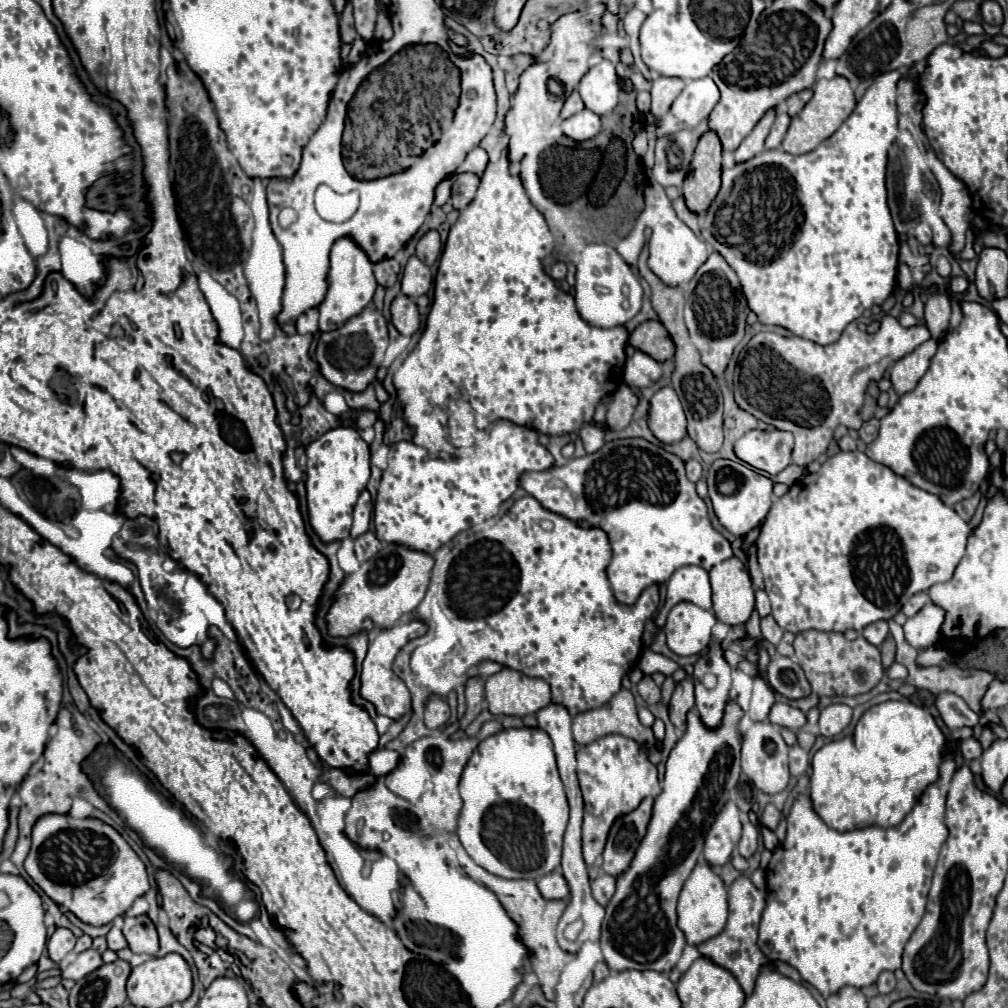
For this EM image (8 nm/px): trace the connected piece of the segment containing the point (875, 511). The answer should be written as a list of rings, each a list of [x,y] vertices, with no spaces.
[[[860,450],[838,452],[836,456],[828,458],[816,474],[806,474],[802,480],[798,480],[794,486],[790,486],[790,490],[782,498],[772,500],[772,508],[770,508],[770,512],[766,516],[766,522],[760,530],[760,536],[756,540],[758,562],[760,562],[764,582],[766,582],[764,590],[770,598],[770,604],[772,604],[772,616],[774,616],[774,620],[780,628],[784,628],[792,634],[798,634],[798,632],[804,632],[804,630],[824,630],[824,632],[856,630],[856,632],[862,632],[872,622],[890,620],[910,596],[914,596],[916,592],[928,590],[936,582],[946,582],[946,580],[952,578],[960,558],[964,556],[966,538],[968,538],[970,530],[972,530],[972,526],[968,522],[964,522],[954,512],[954,508],[944,504],[936,494],[930,494],[930,492],[924,492],[922,488],[916,488],[904,476],[898,476],[888,466],[870,460]]]

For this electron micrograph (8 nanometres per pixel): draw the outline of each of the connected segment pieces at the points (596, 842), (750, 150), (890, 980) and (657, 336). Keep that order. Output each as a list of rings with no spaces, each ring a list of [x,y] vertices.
[[[620,734],[604,736],[588,746],[578,748],[576,752],[578,760],[578,782],[584,796],[584,824],[582,824],[582,852],[584,862],[590,866],[598,856],[602,856],[606,836],[610,832],[612,822],[632,812],[646,796],[656,798],[660,794],[660,782],[656,766],[648,760],[646,750]]]
[[[774,108],[768,110],[768,112],[762,116],[762,120],[754,126],[754,130],[744,138],[744,142],[740,144],[740,148],[734,152],[736,162],[746,162],[746,160],[750,160],[752,156],[756,156],[758,152],[764,150],[764,140],[766,140],[768,132],[770,132],[774,114],[776,114]]]
[[[882,972],[882,974],[878,976],[878,980],[876,980],[876,986],[878,986],[878,992],[880,992],[880,994],[892,992],[894,986],[896,986],[894,974],[892,974],[892,972]]]
[[[658,320],[642,322],[630,334],[630,344],[636,350],[642,350],[648,356],[652,356],[656,362],[666,362],[666,360],[674,358],[674,342],[672,342],[668,330],[664,328],[664,324]]]

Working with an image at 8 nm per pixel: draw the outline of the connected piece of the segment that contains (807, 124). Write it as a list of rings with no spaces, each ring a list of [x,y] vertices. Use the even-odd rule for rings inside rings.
[[[834,76],[830,80],[820,78],[814,86],[814,96],[810,98],[810,102],[804,106],[804,110],[798,116],[792,118],[790,128],[782,142],[782,150],[790,154],[812,152],[822,140],[830,138],[838,130],[838,126],[852,114],[854,108],[856,108],[856,98],[848,80],[844,80],[844,76]]]

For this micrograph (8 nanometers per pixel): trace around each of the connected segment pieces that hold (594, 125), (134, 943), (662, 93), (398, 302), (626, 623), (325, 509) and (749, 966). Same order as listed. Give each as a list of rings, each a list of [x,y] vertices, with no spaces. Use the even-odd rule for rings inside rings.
[[[584,108],[562,122],[562,132],[576,142],[590,140],[600,132],[600,116]]]
[[[136,916],[136,918],[124,918],[122,928],[128,948],[136,954],[156,954],[158,952],[158,934],[148,916]]]
[[[666,76],[654,78],[652,90],[650,90],[650,94],[652,94],[652,114],[664,116],[682,90],[684,90],[684,80],[680,80],[680,78],[666,78]]]
[[[398,294],[390,306],[392,310],[392,324],[396,326],[396,330],[404,336],[412,336],[418,326],[420,326],[420,316],[418,316],[418,308],[416,304],[404,296],[404,294]]]
[[[518,488],[510,498],[512,508],[494,526],[488,528],[488,519],[470,524],[434,554],[429,554],[434,558],[435,566],[426,595],[416,610],[422,604],[430,610],[432,624],[428,626],[429,631],[419,637],[430,636],[430,640],[410,650],[410,672],[426,698],[444,692],[448,696],[468,668],[482,660],[498,662],[506,668],[524,672],[526,676],[544,678],[552,688],[552,702],[564,706],[570,716],[576,716],[604,706],[620,690],[622,678],[638,662],[646,620],[650,620],[658,608],[658,586],[648,586],[632,606],[620,604],[614,598],[606,574],[612,558],[606,532],[548,512],[534,496],[525,495],[526,491]],[[436,656],[444,658],[446,670],[442,662],[432,662]],[[436,672],[446,676],[436,680]]]
[[[334,428],[306,448],[306,492],[308,518],[318,538],[328,544],[350,536],[352,512],[360,492],[370,478],[370,450],[356,428]]]
[[[740,876],[728,888],[728,904],[730,904],[730,916],[728,916],[728,922],[726,922],[724,930],[718,936],[706,940],[704,944],[698,944],[696,950],[700,952],[700,956],[704,956],[704,958],[712,960],[714,964],[718,964],[718,966],[726,968],[728,972],[732,972],[732,976],[738,980],[744,994],[750,996],[752,990],[754,990],[758,970],[764,964],[768,964],[766,956],[760,952],[760,948],[756,944],[758,924],[760,924],[760,918],[762,918],[762,912],[764,912],[764,906],[766,906],[766,896],[764,896],[762,890],[758,890],[750,882],[750,878]]]

